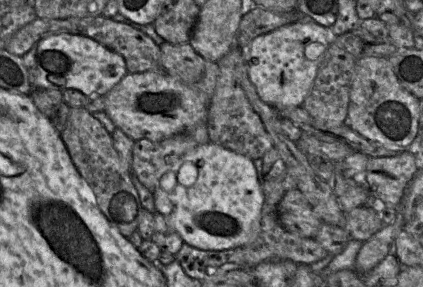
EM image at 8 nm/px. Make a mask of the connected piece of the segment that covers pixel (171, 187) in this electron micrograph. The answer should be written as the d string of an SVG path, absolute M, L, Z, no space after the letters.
M210 141L195 147L177 159L172 167L160 177L153 190L153 197L156 212L159 212L164 216L166 223L181 236L184 243L200 250L215 251L239 248L248 244L254 238L259 228L264 204L262 185L258 181L253 160Z

